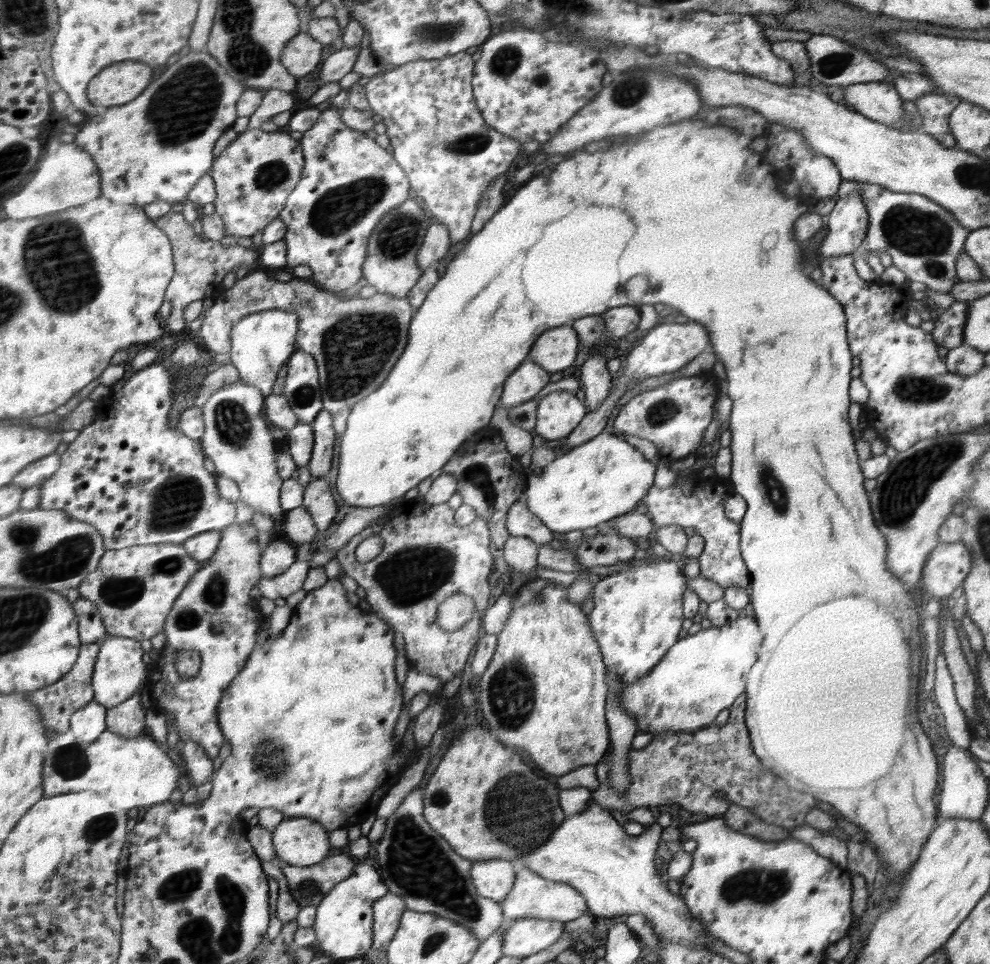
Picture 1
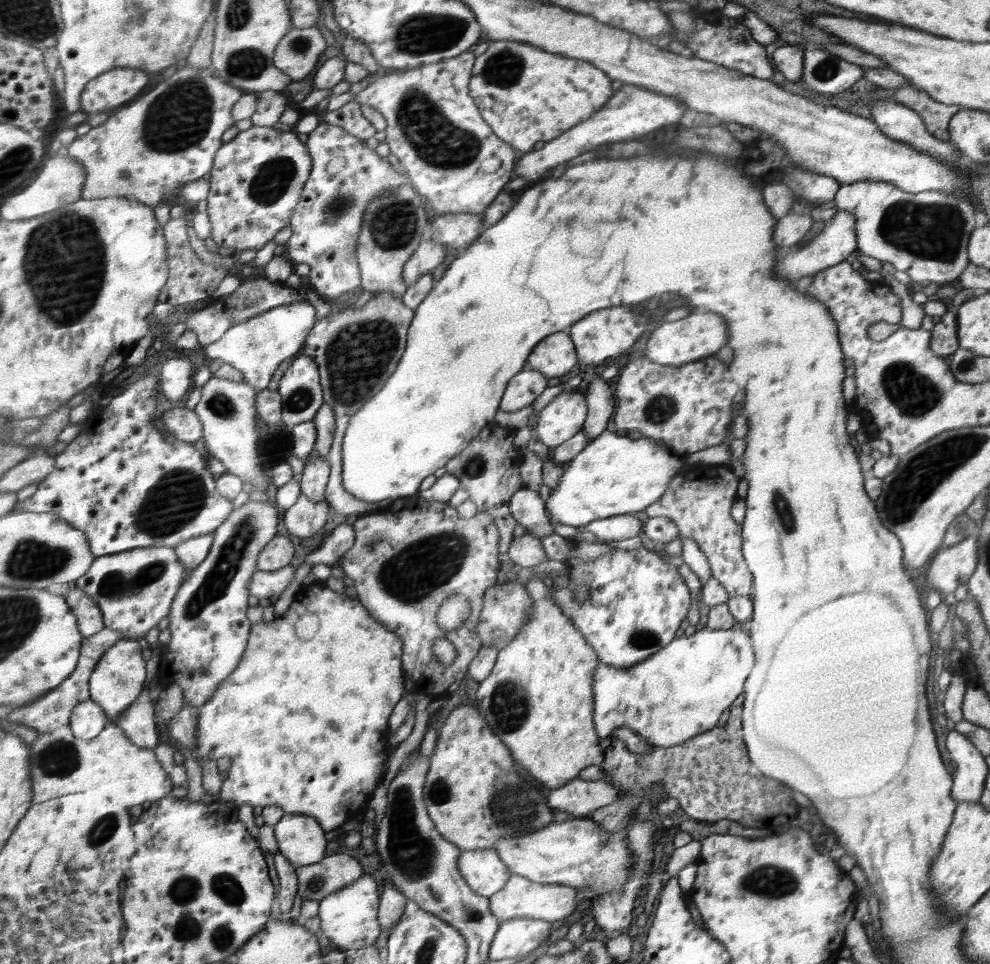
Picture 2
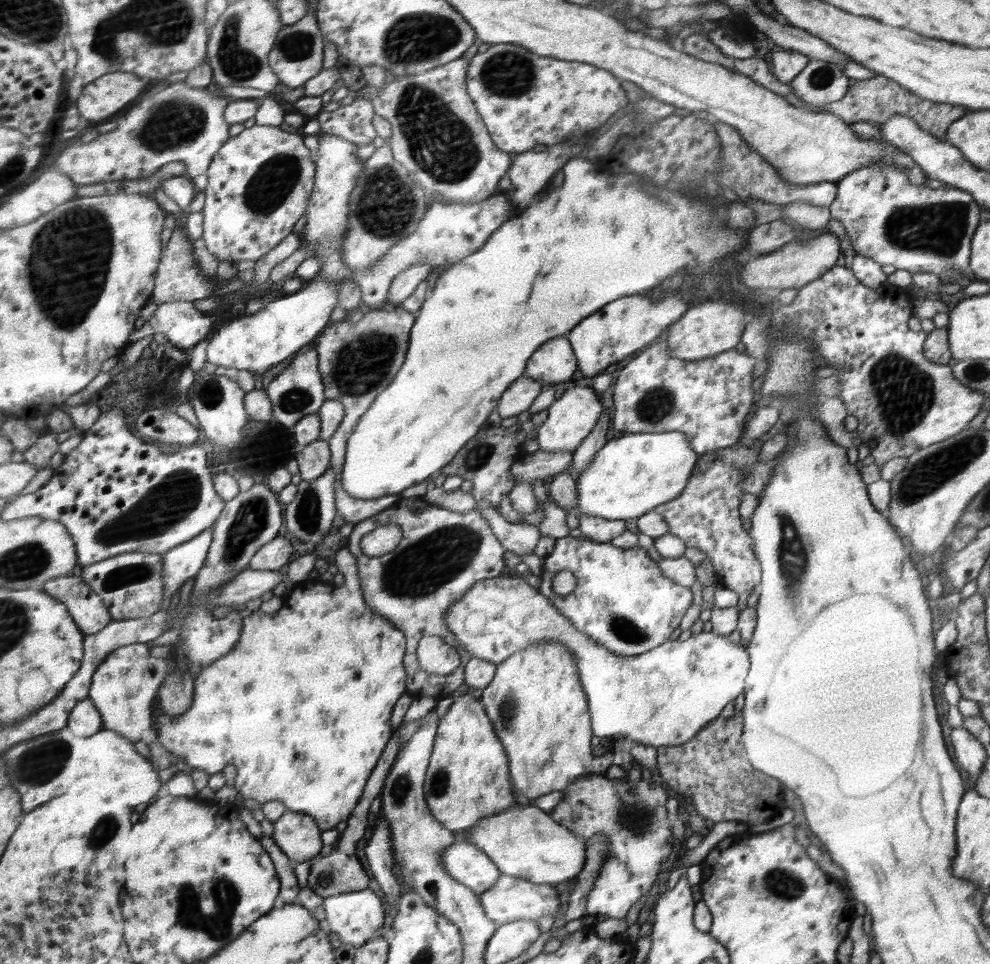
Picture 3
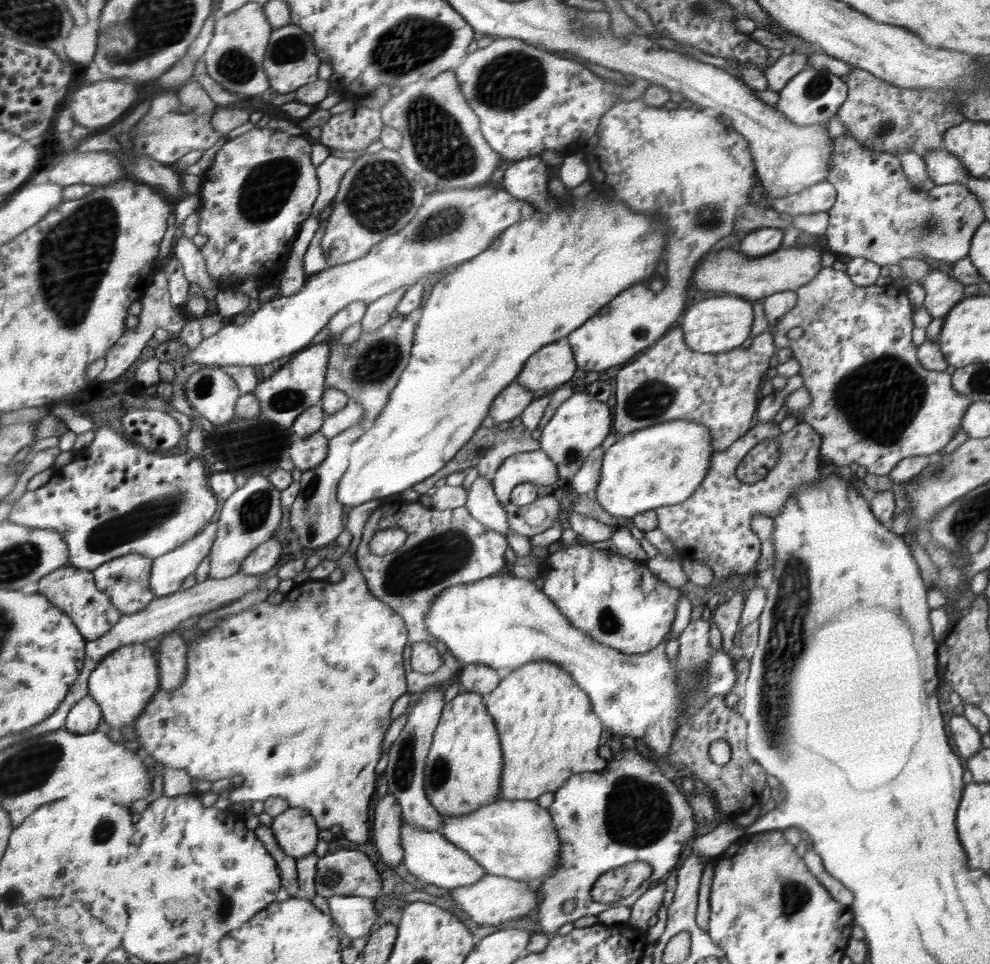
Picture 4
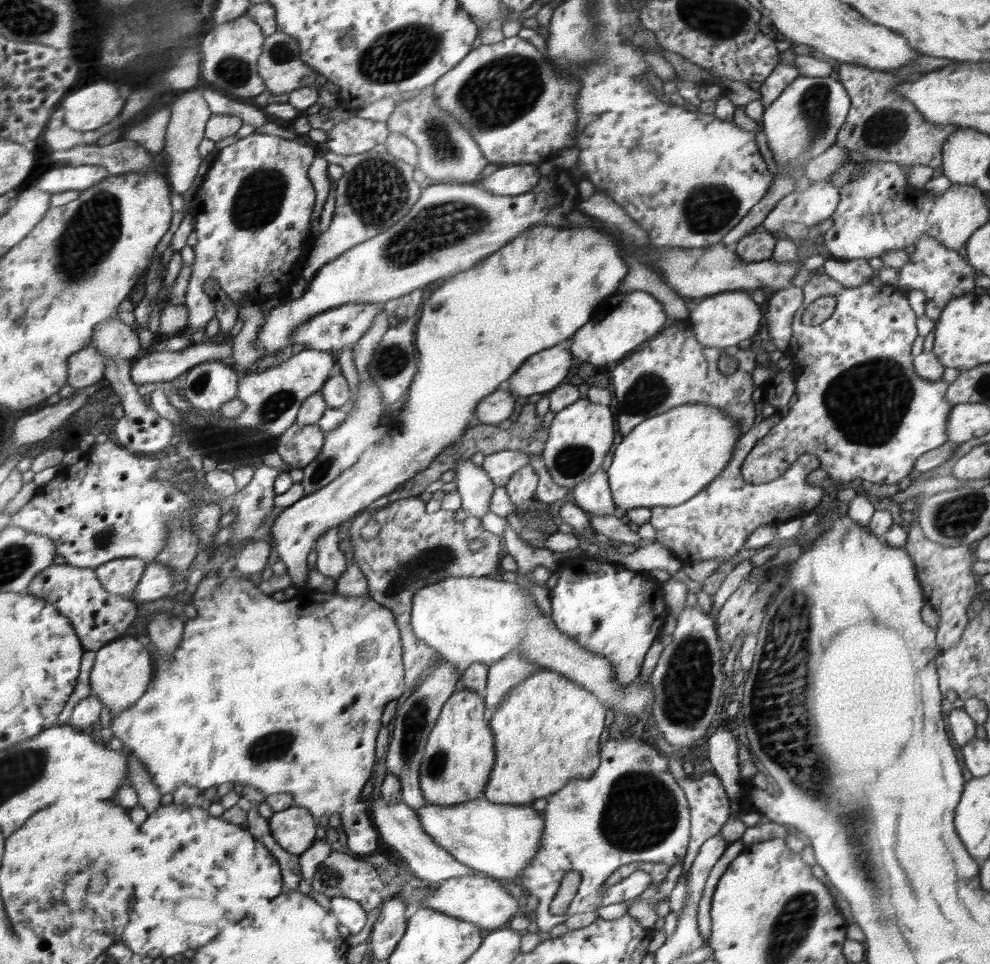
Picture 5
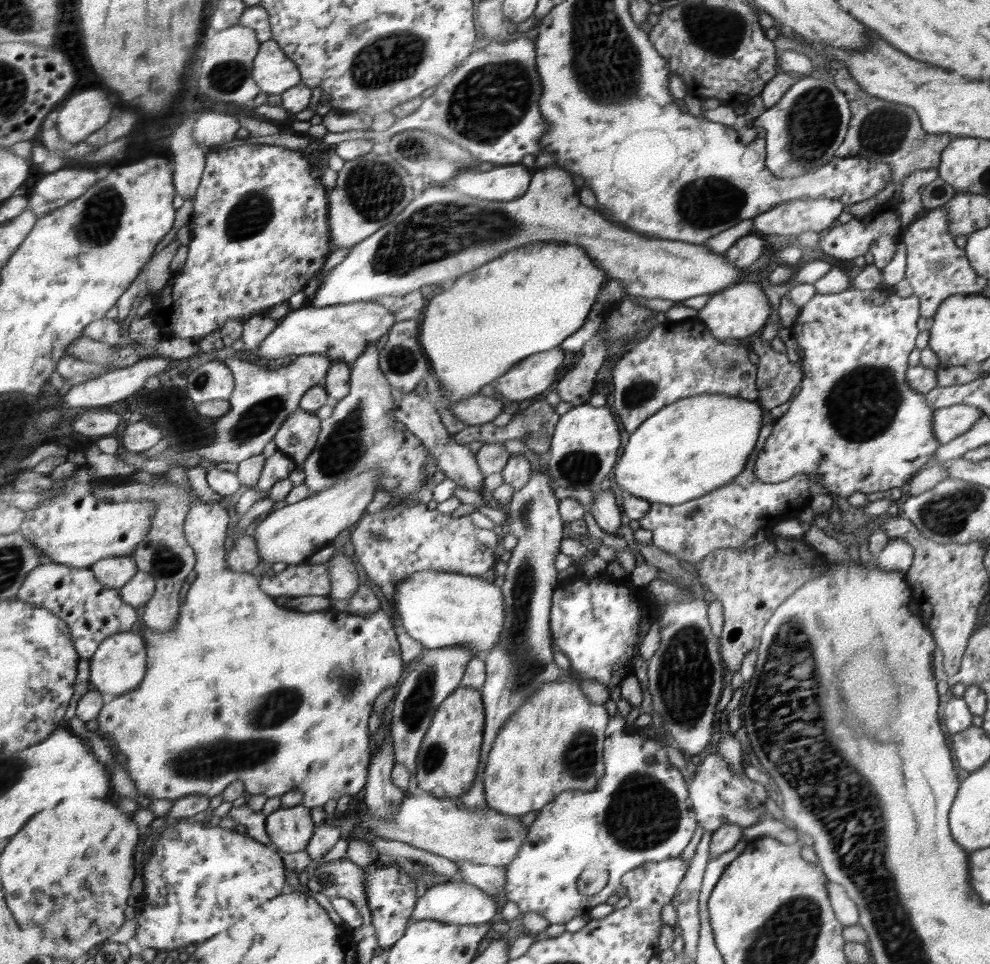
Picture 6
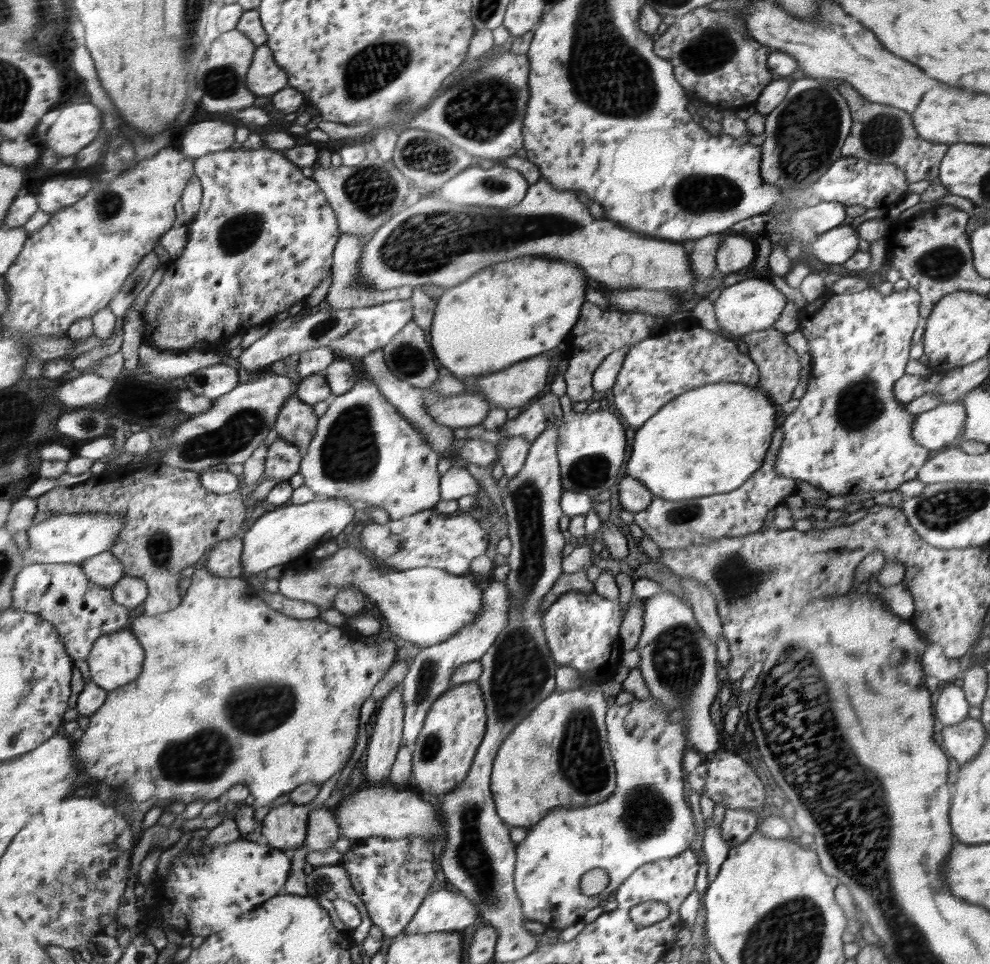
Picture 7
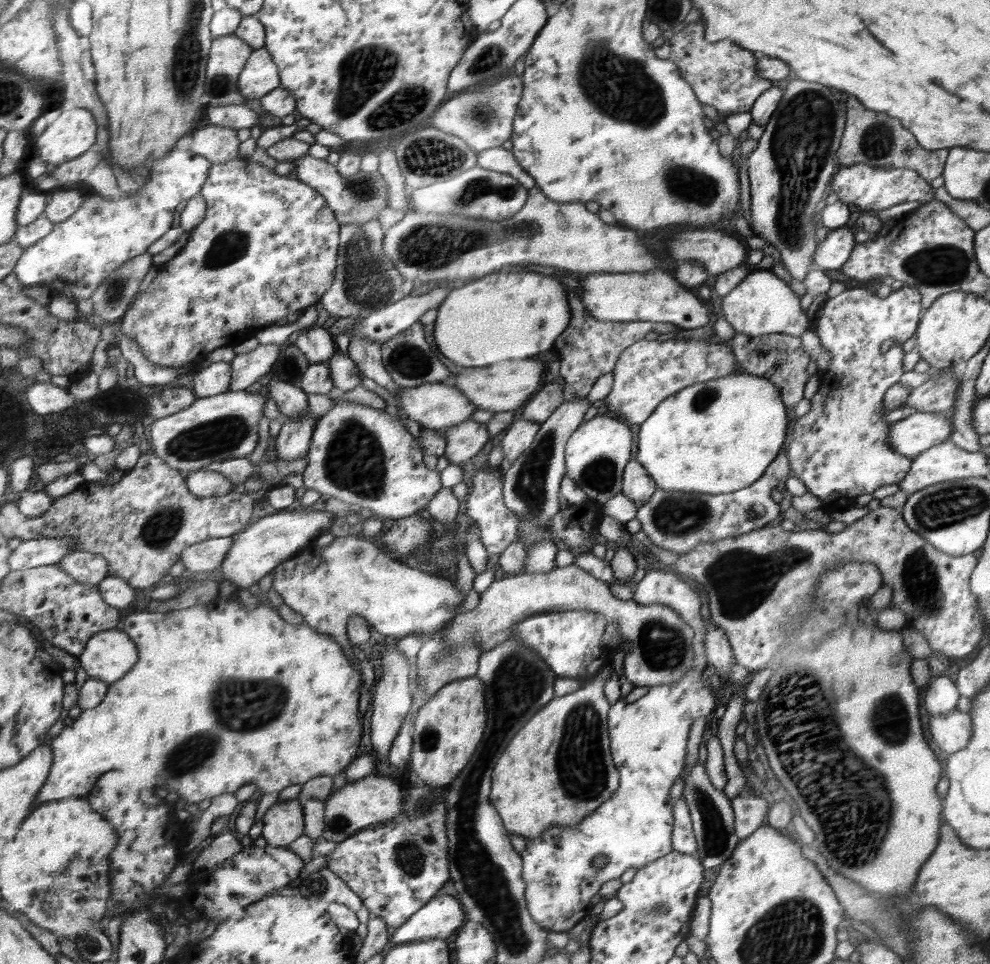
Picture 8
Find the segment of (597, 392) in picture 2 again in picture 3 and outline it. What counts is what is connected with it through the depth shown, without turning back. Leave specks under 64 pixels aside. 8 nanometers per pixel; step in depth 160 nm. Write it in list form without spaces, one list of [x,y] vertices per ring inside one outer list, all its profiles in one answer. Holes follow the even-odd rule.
[[[608,404],[607,408],[601,413],[601,420],[593,428],[593,432],[573,452],[572,465],[570,466],[570,472],[573,475],[578,475],[583,470],[586,470],[594,456],[596,456],[596,453],[607,443],[604,436],[606,436],[608,426],[610,426],[610,418],[608,418],[610,411],[612,411],[612,405]]]

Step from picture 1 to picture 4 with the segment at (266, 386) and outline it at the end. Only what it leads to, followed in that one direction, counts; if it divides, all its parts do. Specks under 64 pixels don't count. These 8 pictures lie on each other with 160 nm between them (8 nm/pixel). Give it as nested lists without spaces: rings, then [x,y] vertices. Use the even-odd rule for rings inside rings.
[[[498,185],[482,190],[446,189],[432,192],[434,194],[430,194],[430,202],[418,210],[418,218],[414,218],[414,222],[410,222],[402,234],[386,237],[356,261],[327,267],[309,275],[300,292],[268,301],[242,325],[229,321],[216,334],[202,340],[196,348],[182,355],[170,354],[168,360],[161,362],[160,368],[157,368],[160,377],[156,378],[170,382],[172,362],[183,360],[182,356],[188,362],[197,362],[200,366],[223,368],[228,365],[254,367],[292,355],[292,352],[298,352],[300,346],[306,346],[346,305],[357,301],[369,305],[404,286],[416,285],[428,274],[456,268],[462,262],[482,254],[494,242],[494,238],[498,238],[509,226],[537,213],[534,206],[514,198],[509,191]]]

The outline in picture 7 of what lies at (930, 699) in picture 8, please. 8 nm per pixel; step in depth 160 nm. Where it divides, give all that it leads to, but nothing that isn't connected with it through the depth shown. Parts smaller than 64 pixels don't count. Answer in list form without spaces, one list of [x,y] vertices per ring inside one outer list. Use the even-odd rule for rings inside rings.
[[[953,683],[941,686],[936,699],[936,718],[944,725],[958,724],[963,718],[968,717],[970,704],[960,686]]]

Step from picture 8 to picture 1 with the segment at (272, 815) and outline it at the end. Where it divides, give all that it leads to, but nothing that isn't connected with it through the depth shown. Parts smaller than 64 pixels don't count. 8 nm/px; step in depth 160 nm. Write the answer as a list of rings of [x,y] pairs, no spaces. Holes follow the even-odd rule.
[[[284,818],[272,834],[276,857],[285,864],[318,865],[330,852],[328,834],[317,819]]]

